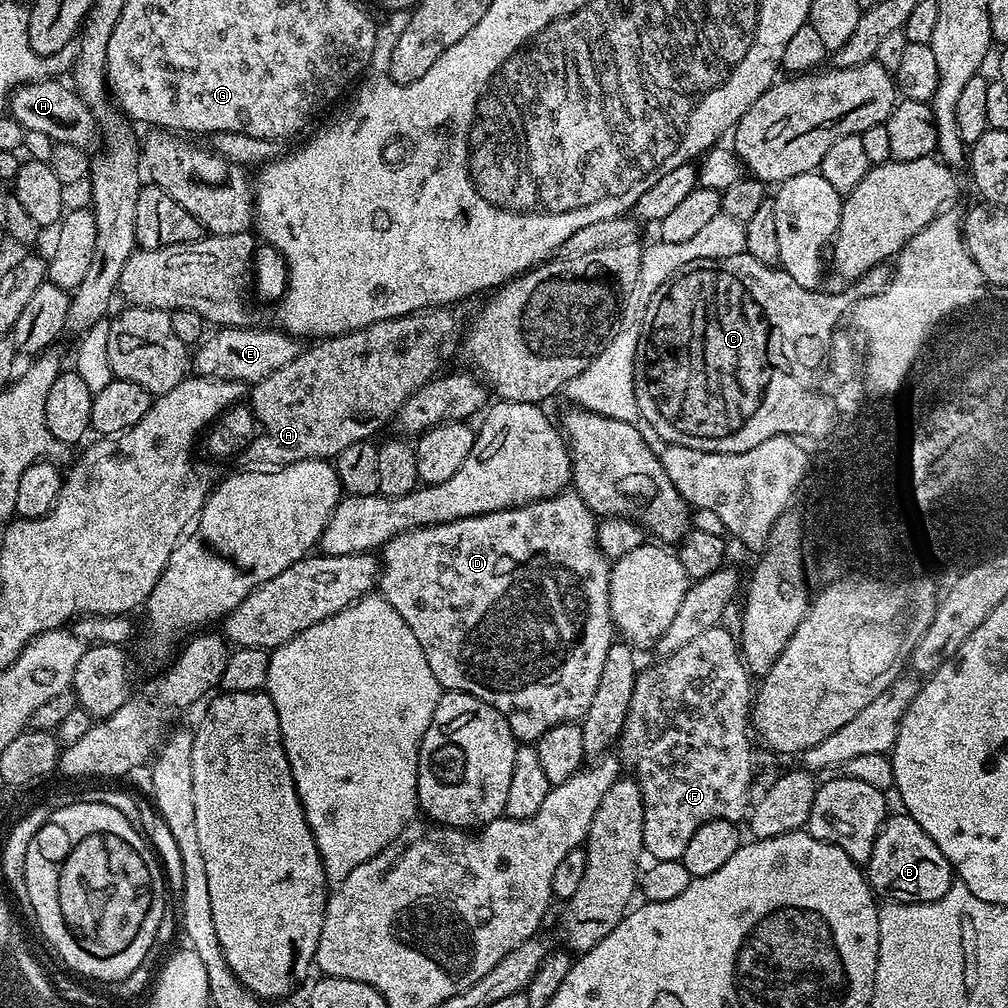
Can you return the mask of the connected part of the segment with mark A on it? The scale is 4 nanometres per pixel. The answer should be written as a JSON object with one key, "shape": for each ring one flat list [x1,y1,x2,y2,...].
{"shape":[[452,306,429,308,423,312,411,312,398,318,374,322,365,328,359,328,353,332,344,332,341,336,330,336,321,339,319,342,313,343,316,344,313,348,305,347,301,350,293,360,286,362,286,366,282,366,282,370,274,370,274,374,270,374,259,380,258,383,251,385,250,407,259,427,262,429,262,438,264,434,264,456,269,460,269,465,283,466,293,464,299,460,331,461,338,454,342,454,342,450,346,450,346,446,354,446,354,442,372,440,379,428,386,427,388,420,392,419,393,421,397,417,400,407,406,402,406,398,413,396,423,384,427,384,441,371,440,363,444,360,444,352,450,351,455,344,457,347,462,336,462,324,460,328,460,316,456,311,457,309]]}

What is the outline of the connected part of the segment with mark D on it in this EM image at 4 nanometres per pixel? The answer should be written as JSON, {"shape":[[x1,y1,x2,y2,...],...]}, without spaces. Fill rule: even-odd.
{"shape":[[565,490,545,500,535,500,533,504,523,504,521,508,503,508,490,514,455,520,449,524,427,524,424,528,411,528,408,532,398,534,393,540,389,540,382,549,382,567,379,569,378,579,379,595,383,596,386,602,390,602,390,606,394,606,394,610,398,610,398,614,402,614,402,622,406,622,406,626,410,626,410,630,414,630,414,638,418,638,418,646,422,646,422,654,426,654,426,662,430,662,430,670,434,670,434,678,438,678,441,689,449,692,465,692,490,706,494,706,494,710,498,710,498,714,502,714,502,718,506,718,506,722,510,726,512,733,516,735,517,741,535,742,538,738,542,738,542,734,546,734,546,730,550,730,550,726,579,721,586,714,586,710,594,698,594,690,598,690,598,678,602,676,602,668,607,660,607,652,614,643,614,627,609,608,610,564,601,554,600,547,596,545,597,523,597,517,588,509,586,502,582,502,580,495,574,490],[504,564,524,565,521,568,514,569,513,572,504,572]]}

